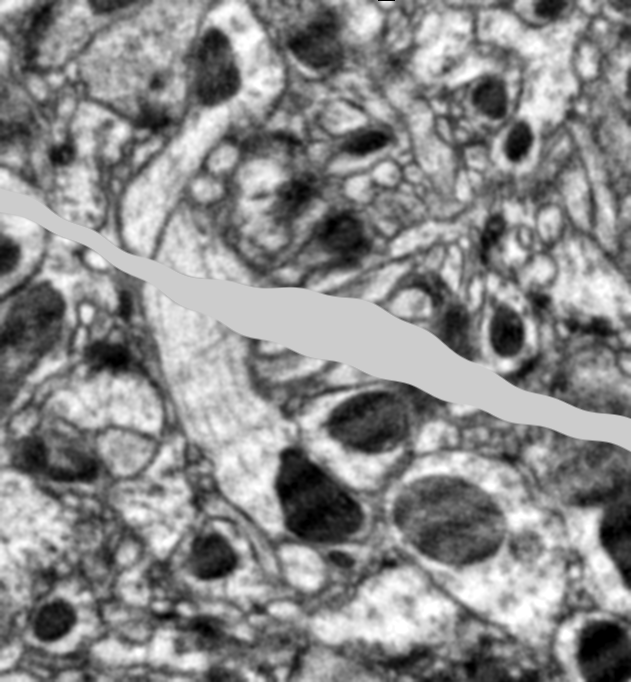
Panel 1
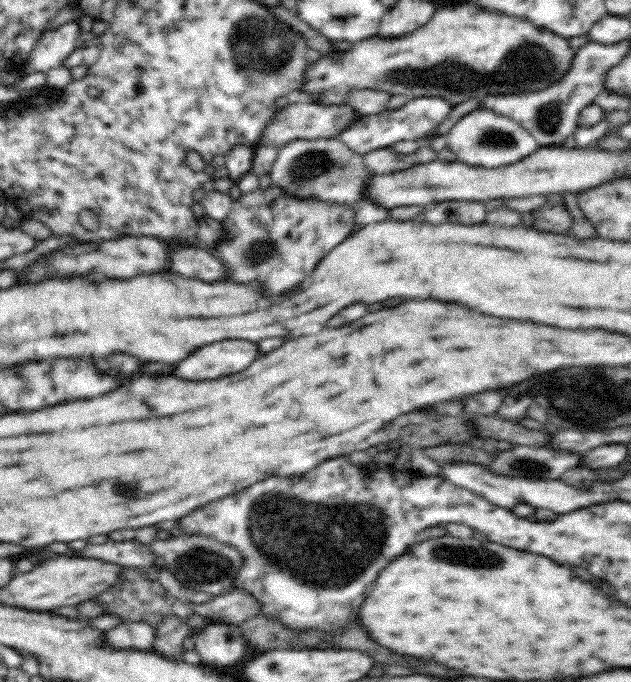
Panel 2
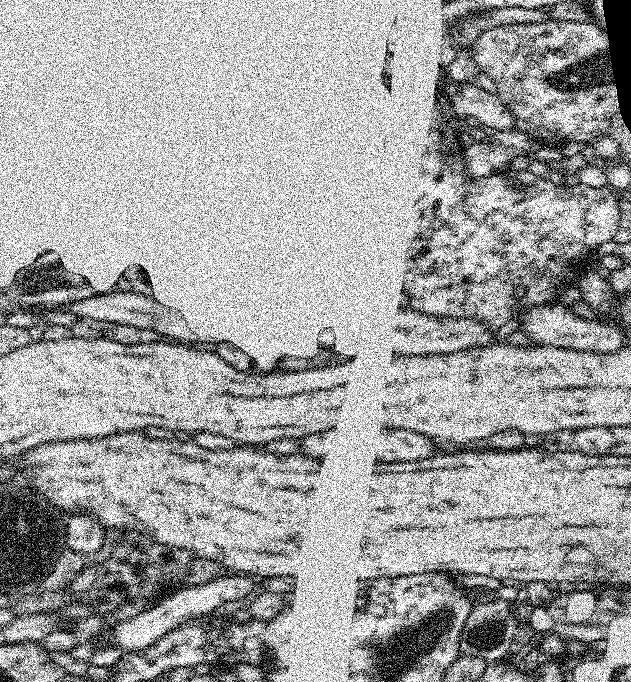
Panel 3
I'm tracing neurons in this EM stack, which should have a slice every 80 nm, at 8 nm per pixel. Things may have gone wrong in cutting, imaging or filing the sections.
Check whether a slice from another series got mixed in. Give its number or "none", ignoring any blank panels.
1

